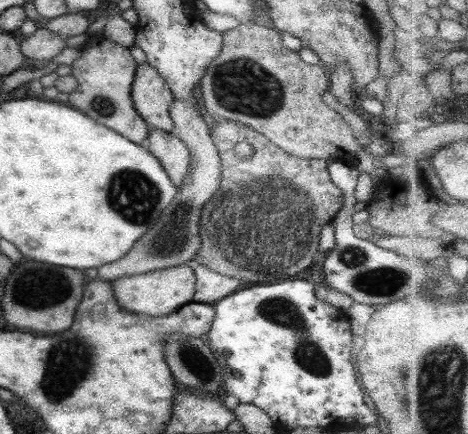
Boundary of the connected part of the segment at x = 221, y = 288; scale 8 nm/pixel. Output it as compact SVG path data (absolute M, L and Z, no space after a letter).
M194 259L186 262L195 276L195 290L192 301L214 304L218 298L224 298L238 290L240 279L224 276L198 264Z

